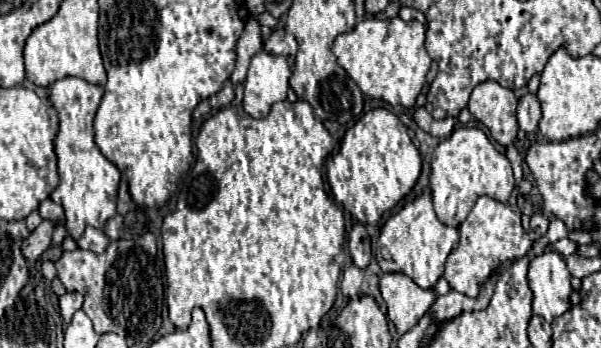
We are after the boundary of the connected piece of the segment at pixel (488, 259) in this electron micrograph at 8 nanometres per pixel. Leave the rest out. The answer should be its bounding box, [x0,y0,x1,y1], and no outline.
[445,197,533,297]

